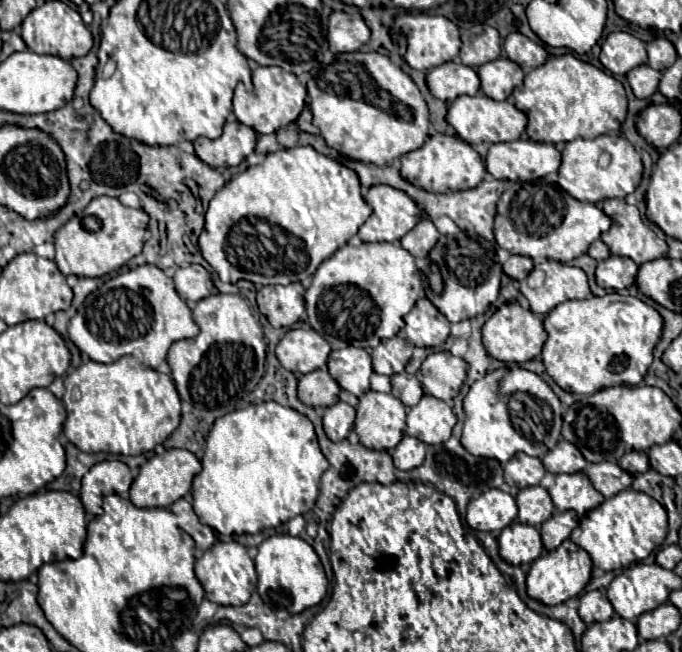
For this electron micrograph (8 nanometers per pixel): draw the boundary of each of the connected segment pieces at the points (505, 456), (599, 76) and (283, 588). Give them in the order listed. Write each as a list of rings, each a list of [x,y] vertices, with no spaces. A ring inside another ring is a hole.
[[[522,367],[496,369],[484,379],[476,381],[464,397],[464,431],[462,445],[466,451],[478,457],[498,459],[502,465],[516,453],[542,459],[552,451],[560,439],[562,427],[562,405],[548,383]],[[504,375],[504,377],[502,377]],[[526,401],[526,403],[520,403]]]
[[[574,55],[550,57],[542,67],[530,71],[522,87],[512,95],[516,107],[528,115],[526,131],[532,141],[566,143],[578,137],[594,139],[610,131],[620,131],[626,119],[626,91],[622,83]]]
[[[272,535],[260,543],[254,559],[258,571],[258,593],[270,609],[286,609],[288,613],[302,613],[308,607],[318,605],[328,591],[328,579],[324,567],[314,549],[300,537]]]

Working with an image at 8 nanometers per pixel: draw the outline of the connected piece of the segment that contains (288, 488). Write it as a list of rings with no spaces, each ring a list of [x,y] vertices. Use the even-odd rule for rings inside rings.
[[[274,401],[248,405],[212,425],[202,471],[192,485],[192,507],[200,523],[220,535],[272,529],[314,507],[320,477],[328,467],[310,419]]]

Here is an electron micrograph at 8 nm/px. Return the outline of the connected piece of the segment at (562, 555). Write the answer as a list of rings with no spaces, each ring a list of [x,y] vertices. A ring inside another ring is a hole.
[[[566,539],[558,549],[548,551],[546,555],[538,557],[532,563],[528,577],[526,577],[528,595],[544,605],[560,605],[572,597],[578,597],[584,591],[584,587],[590,581],[590,571],[592,571],[590,555],[582,547],[578,547],[570,539]]]

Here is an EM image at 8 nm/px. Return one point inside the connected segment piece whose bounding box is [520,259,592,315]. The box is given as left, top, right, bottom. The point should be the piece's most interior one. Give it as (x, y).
(562, 282)

